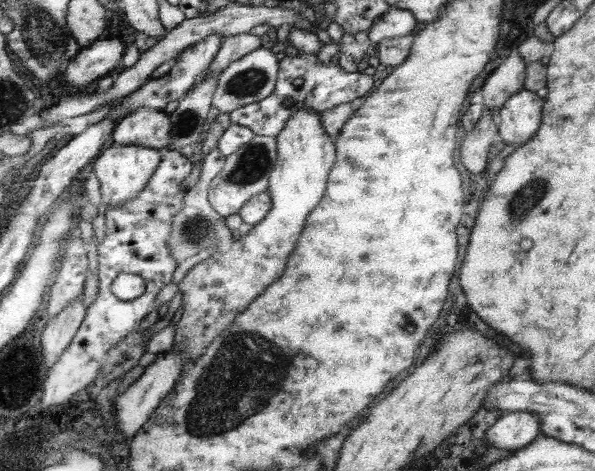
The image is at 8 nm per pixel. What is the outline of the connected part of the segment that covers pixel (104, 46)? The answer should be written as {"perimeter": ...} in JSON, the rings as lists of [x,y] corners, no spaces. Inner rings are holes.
{"perimeter":[[[107,36],[97,43],[82,48],[70,61],[63,74],[62,85],[67,88],[79,88],[91,84],[95,78],[111,74],[125,52],[122,38]]]}

